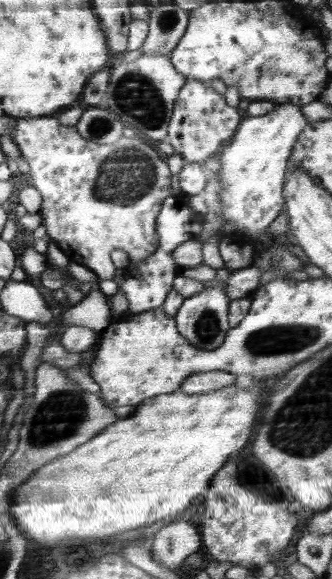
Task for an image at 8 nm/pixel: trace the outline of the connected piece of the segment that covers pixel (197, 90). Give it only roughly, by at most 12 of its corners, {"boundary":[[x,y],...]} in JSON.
{"boundary":[[201,80],[180,91],[169,122],[174,153],[204,164],[241,115]]}

